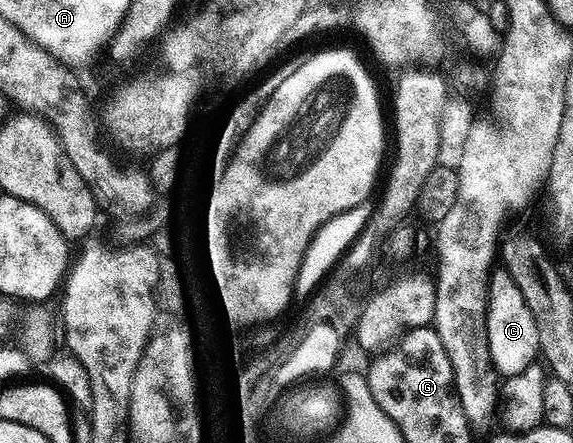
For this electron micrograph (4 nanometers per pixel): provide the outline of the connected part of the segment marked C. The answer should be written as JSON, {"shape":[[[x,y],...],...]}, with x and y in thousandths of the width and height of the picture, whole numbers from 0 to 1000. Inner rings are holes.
{"shape":[[[881,605],[855,614],[855,666],[848,670],[848,779],[862,835],[876,849],[914,840],[914,831],[934,824],[942,808],[939,716],[928,695],[921,695],[914,659],[908,659],[901,632],[894,632]]]}

